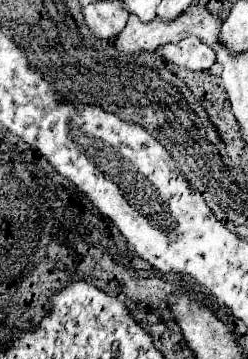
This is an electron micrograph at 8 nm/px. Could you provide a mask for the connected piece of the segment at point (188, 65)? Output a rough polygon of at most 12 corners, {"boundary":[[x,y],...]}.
{"boundary":[[196,36],[160,46],[164,62],[184,70],[210,70],[214,50]]}

